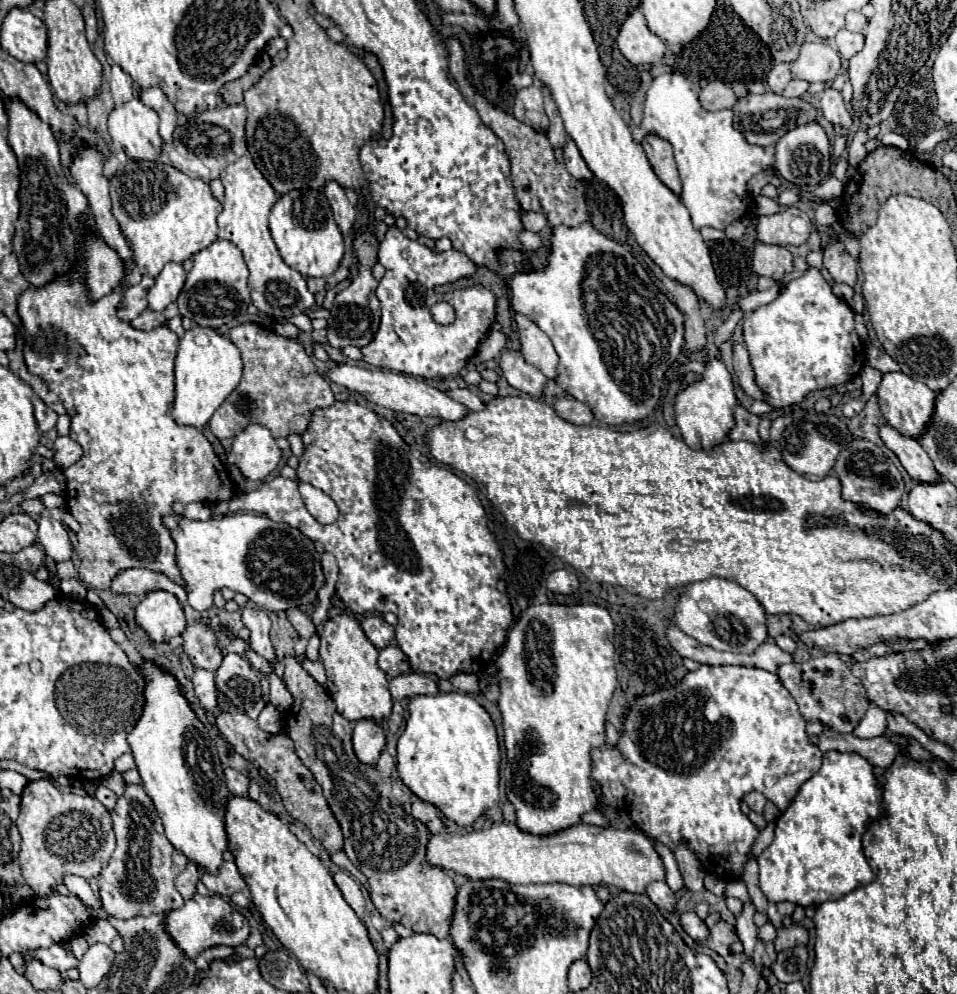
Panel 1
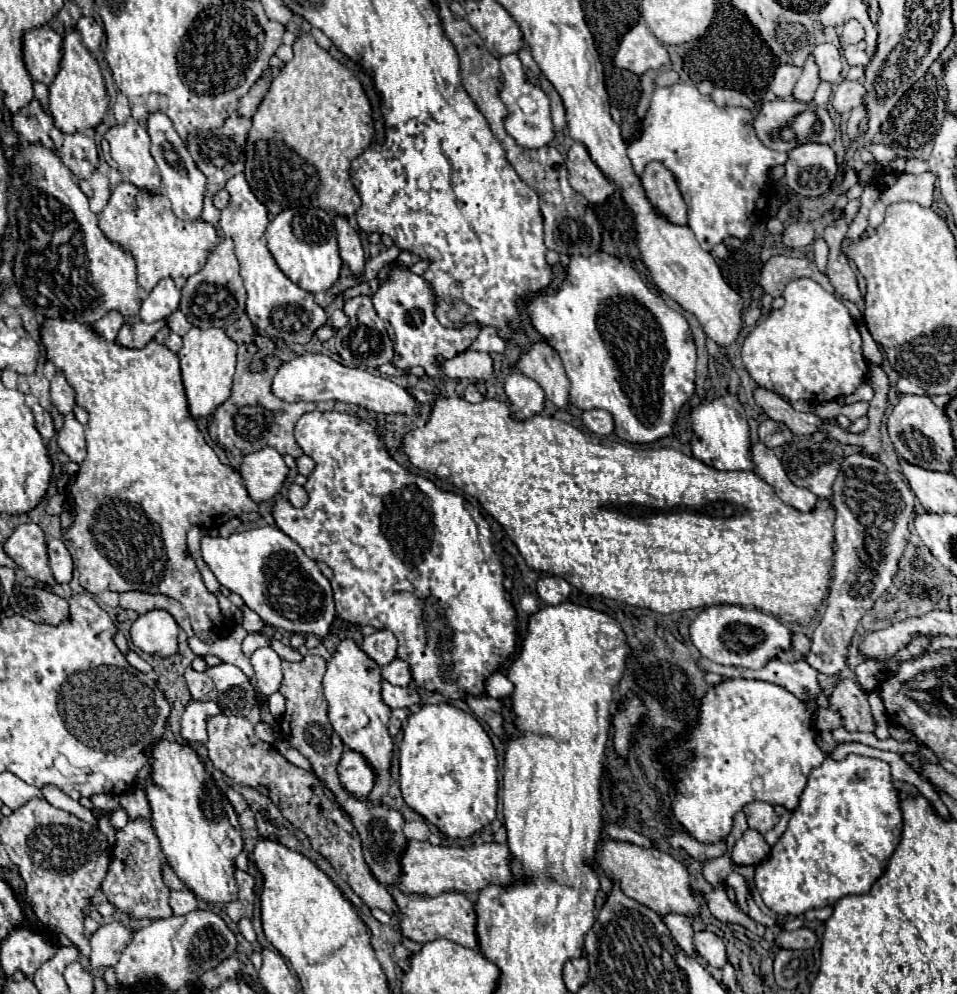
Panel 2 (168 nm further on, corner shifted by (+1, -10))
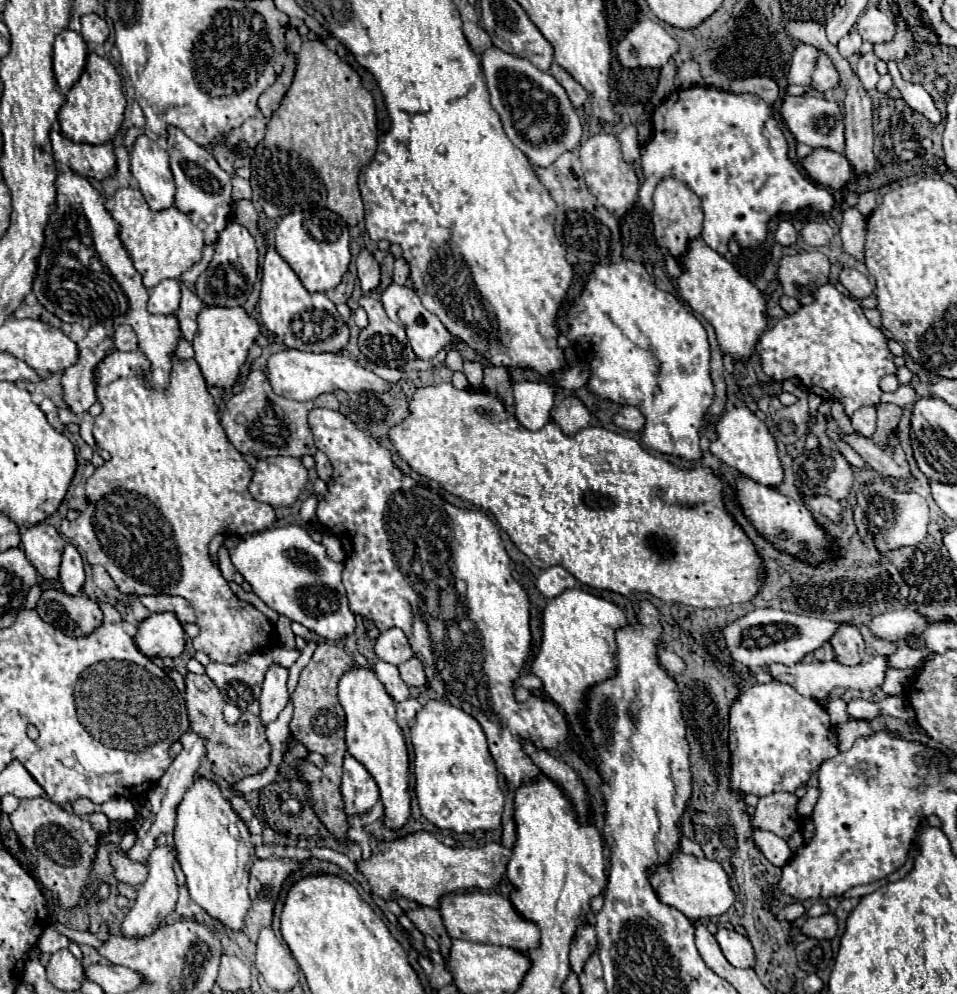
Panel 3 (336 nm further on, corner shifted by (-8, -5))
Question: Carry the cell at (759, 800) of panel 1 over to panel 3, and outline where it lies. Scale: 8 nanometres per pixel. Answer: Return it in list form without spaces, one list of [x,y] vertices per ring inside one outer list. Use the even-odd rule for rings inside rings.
[[[772,793],[760,797],[756,813],[752,817],[752,825],[764,831],[772,831],[774,835],[788,841],[792,833],[798,831],[800,815],[796,807],[798,807],[798,797],[794,793]]]

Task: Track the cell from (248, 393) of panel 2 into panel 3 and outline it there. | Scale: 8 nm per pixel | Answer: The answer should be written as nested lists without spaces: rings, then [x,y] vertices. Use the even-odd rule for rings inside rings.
[[[252,369],[244,381],[244,387],[240,393],[232,395],[232,399],[226,403],[226,413],[222,419],[222,425],[226,429],[228,439],[242,451],[242,453],[252,453],[256,459],[264,457],[276,457],[276,455],[290,455],[290,457],[304,457],[304,455],[314,455],[318,449],[314,445],[312,431],[308,427],[308,413],[314,407],[324,407],[324,409],[338,409],[338,399],[332,393],[320,395],[314,401],[292,401],[276,395],[268,383],[268,377],[260,369]],[[242,413],[246,415],[246,423],[238,425],[234,417]]]

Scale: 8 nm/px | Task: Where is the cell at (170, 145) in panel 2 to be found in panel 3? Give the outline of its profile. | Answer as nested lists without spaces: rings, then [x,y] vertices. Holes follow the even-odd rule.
[[[172,127],[168,129],[168,155],[170,155],[170,167],[176,181],[176,209],[186,213],[190,221],[204,231],[206,245],[212,245],[220,231],[226,227],[228,217],[232,215],[232,177],[220,169],[216,159],[200,145],[196,145],[192,139],[188,139],[180,129]]]

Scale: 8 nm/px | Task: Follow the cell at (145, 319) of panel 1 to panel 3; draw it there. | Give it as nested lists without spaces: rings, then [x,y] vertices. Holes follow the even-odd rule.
[[[118,325],[114,331],[114,349],[118,351],[136,351],[138,343],[136,343],[136,335],[132,331],[130,325]]]

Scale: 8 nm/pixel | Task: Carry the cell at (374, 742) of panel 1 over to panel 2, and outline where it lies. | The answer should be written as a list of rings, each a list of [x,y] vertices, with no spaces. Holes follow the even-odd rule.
[[[345,748],[337,770],[339,770],[341,784],[347,792],[351,792],[359,798],[363,798],[371,792],[371,788],[375,784],[375,770],[369,766],[369,762],[365,760],[363,754]]]

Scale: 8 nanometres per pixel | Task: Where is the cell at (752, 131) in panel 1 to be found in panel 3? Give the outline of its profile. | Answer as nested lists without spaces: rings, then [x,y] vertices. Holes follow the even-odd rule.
[[[808,93],[800,95],[800,97],[786,95],[784,103],[782,103],[782,117],[784,117],[788,129],[794,133],[798,143],[806,143],[814,149],[824,147],[824,149],[844,153],[844,117],[842,117],[838,103],[828,101],[824,97],[808,95]]]

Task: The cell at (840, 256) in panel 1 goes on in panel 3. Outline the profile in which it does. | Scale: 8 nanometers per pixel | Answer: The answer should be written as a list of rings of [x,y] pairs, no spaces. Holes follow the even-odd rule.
[[[842,269],[842,273],[840,273],[840,283],[850,291],[850,295],[852,297],[856,297],[856,299],[864,299],[864,297],[868,297],[872,291],[874,291],[874,287],[870,285],[870,281],[862,275],[862,273],[858,273],[856,269]]]

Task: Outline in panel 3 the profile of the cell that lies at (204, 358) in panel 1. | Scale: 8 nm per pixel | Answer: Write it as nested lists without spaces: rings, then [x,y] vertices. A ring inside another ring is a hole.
[[[204,305],[196,321],[198,321],[198,331],[194,337],[194,351],[196,351],[196,361],[202,369],[202,375],[210,387],[216,385],[228,391],[238,379],[240,367],[246,361],[250,345],[260,335],[260,325],[254,315],[246,313],[244,307],[228,309],[228,307],[216,307],[216,305]]]

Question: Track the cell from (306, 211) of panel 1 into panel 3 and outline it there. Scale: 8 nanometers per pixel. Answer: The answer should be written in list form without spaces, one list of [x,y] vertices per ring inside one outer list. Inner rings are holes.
[[[328,209],[290,213],[274,229],[274,245],[278,255],[292,267],[310,293],[334,289],[342,281],[342,275],[348,271],[350,263],[348,243],[348,225],[340,215]]]

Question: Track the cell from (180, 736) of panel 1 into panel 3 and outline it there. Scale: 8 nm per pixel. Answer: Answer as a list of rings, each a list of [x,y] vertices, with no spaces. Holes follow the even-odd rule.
[[[196,777],[194,785],[184,793],[184,799],[178,805],[174,847],[178,851],[178,863],[186,875],[186,887],[192,901],[212,919],[222,921],[228,929],[242,931],[250,909],[248,871],[256,861],[256,855],[248,827],[232,811],[230,801],[224,799],[214,781]]]

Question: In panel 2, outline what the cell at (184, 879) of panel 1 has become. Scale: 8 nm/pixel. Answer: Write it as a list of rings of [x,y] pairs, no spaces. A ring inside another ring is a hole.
[[[179,890],[179,892],[171,892],[169,904],[173,908],[173,914],[189,914],[197,908],[197,898],[195,894],[191,894],[191,890]]]

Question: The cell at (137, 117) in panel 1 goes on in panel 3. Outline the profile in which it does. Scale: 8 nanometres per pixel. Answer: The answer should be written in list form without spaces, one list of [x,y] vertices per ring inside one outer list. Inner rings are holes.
[[[150,135],[138,137],[130,151],[130,171],[152,211],[174,205],[176,183],[168,165],[168,153]]]

